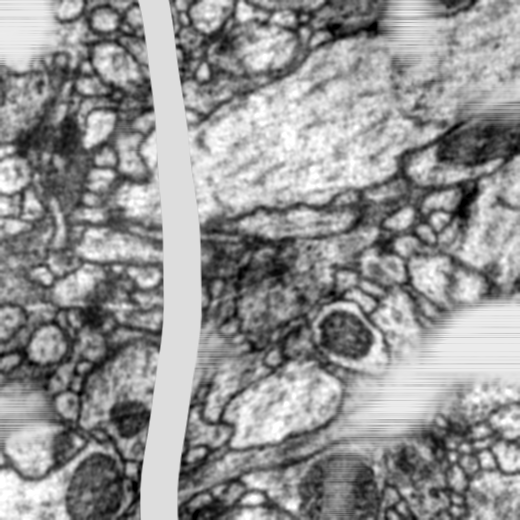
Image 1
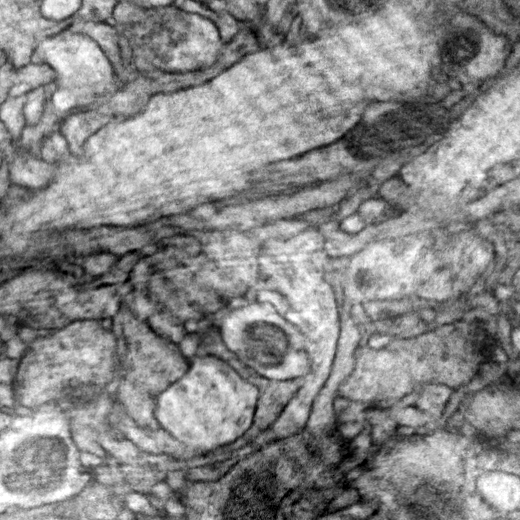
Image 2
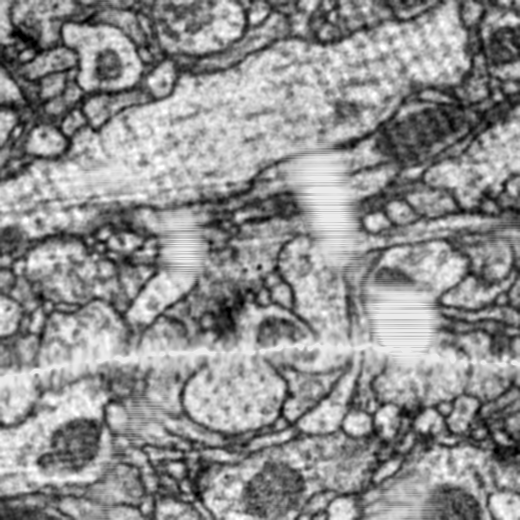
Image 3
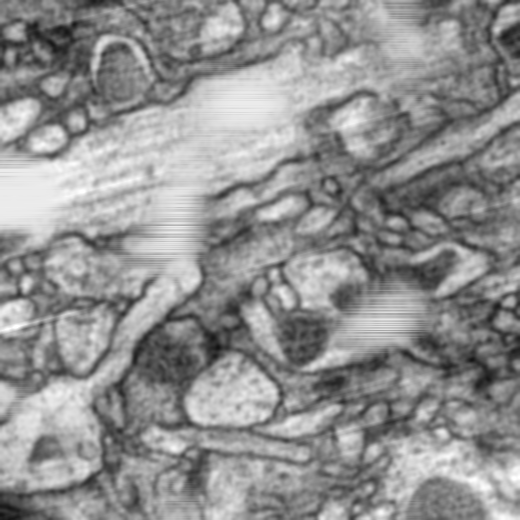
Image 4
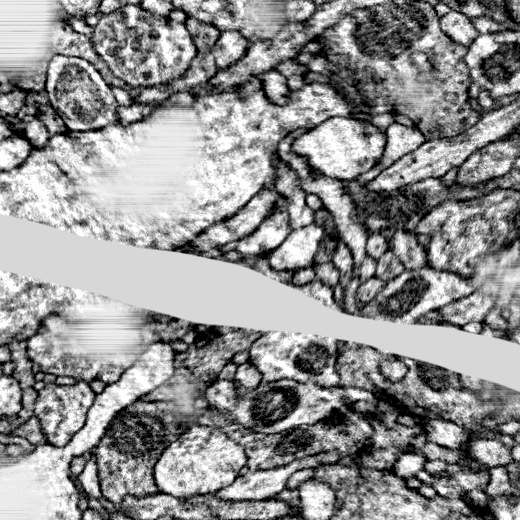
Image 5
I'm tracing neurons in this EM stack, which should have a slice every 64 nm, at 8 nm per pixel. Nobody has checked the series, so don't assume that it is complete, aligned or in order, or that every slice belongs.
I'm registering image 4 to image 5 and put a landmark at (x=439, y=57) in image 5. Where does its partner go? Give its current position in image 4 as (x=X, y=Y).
(x=467, y=26)

